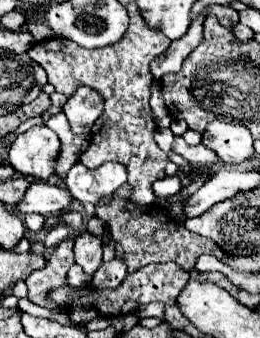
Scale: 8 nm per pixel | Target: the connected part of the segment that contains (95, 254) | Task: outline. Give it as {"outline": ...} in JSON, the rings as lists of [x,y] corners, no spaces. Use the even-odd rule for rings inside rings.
{"outline":[[[80,231],[74,239],[74,257],[86,273],[96,273],[102,265],[102,239],[88,231]]]}

